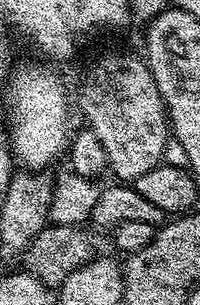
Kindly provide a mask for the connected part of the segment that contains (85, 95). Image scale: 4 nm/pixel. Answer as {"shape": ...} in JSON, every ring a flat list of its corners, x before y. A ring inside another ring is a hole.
{"shape":[[117,51,103,56,90,69,77,95,77,103,89,122,86,123,88,130,99,137,103,153,107,153,108,170,114,171,121,181,143,177,143,173,158,166,165,158,165,147,171,142,165,102,149,72,148,62,137,55]]}

